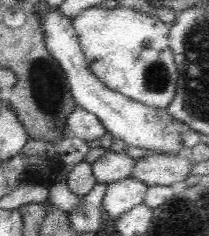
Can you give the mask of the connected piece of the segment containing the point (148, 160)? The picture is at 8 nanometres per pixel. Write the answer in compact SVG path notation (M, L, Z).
M147 154L134 159L129 177L141 181L148 187L169 187L174 182L188 178L190 168L191 165L183 155L175 158L164 154Z

